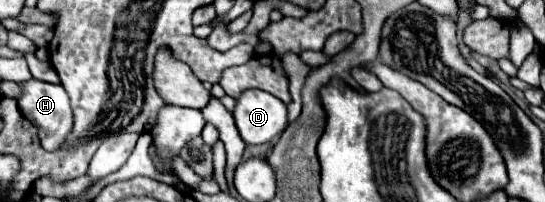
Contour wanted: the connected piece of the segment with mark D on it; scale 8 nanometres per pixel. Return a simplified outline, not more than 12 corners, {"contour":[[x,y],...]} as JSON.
{"contour":[[261,89],[237,99],[247,145],[271,143],[289,125],[287,105]]}

